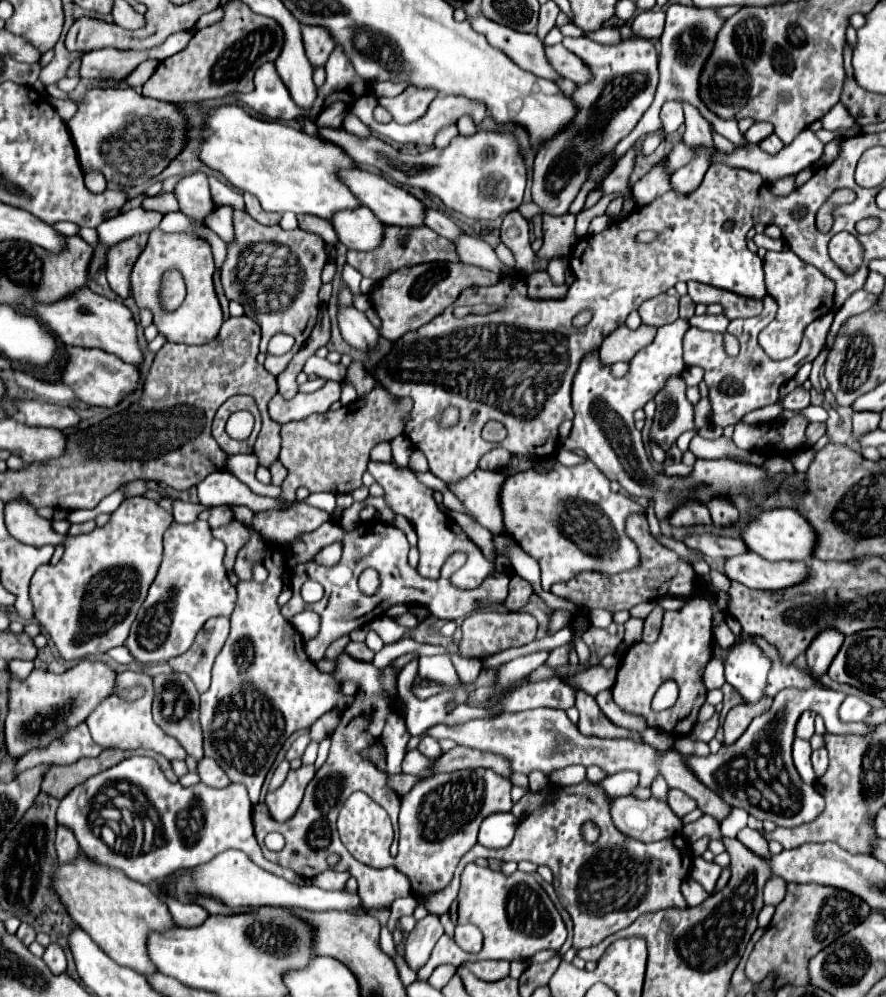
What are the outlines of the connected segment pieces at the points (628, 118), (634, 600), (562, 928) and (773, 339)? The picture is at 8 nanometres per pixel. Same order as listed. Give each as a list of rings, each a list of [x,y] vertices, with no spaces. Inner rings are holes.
[[[564,37],[562,45],[590,65],[592,81],[588,85],[580,85],[572,95],[580,113],[572,121],[570,129],[536,151],[532,201],[544,215],[554,217],[568,213],[588,177],[590,165],[610,153],[618,141],[636,127],[644,111],[652,105],[658,85],[658,55],[654,45],[646,39],[624,39],[620,45],[602,45],[588,37]]]
[[[630,515],[626,521],[626,533],[640,549],[640,565],[636,569],[618,573],[618,575],[602,575],[602,573],[578,573],[570,581],[562,581],[552,585],[552,593],[570,599],[576,605],[588,607],[588,609],[608,609],[612,613],[622,609],[632,609],[638,603],[654,601],[664,595],[674,597],[692,597],[698,591],[698,577],[688,561],[678,557],[674,551],[662,547],[650,533],[648,521],[644,515]]]
[[[474,863],[464,867],[462,883],[456,901],[452,903],[450,913],[454,915],[456,925],[472,923],[484,935],[484,947],[480,953],[466,953],[462,951],[450,935],[444,935],[432,949],[430,959],[418,971],[420,981],[428,981],[434,967],[442,963],[460,965],[464,961],[480,961],[480,959],[504,959],[504,961],[528,961],[534,953],[542,949],[560,949],[566,941],[566,925],[556,911],[554,903],[540,887],[540,883],[522,871],[506,877],[500,871],[484,869]],[[456,905],[456,913],[454,913]]]
[[[768,251],[764,255],[764,273],[766,273],[766,293],[776,299],[778,315],[760,333],[760,345],[768,357],[786,359],[798,351],[806,325],[810,325],[814,319],[822,317],[832,309],[834,281],[830,281],[816,267],[800,261],[792,251]]]

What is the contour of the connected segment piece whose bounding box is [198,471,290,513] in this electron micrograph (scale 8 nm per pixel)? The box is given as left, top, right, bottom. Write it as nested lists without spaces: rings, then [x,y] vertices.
[[[216,471],[208,475],[202,483],[198,483],[198,499],[206,509],[218,507],[218,505],[246,505],[254,513],[266,511],[266,509],[288,509],[290,503],[256,495],[248,485],[238,481],[228,471]]]

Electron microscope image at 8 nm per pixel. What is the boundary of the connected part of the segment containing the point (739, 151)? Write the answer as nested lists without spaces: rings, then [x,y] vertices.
[[[804,129],[788,147],[784,147],[784,149],[782,149],[780,153],[776,153],[776,155],[764,153],[762,149],[758,149],[756,143],[746,143],[746,145],[742,145],[742,147],[734,147],[732,153],[720,153],[718,149],[714,149],[714,153],[712,153],[712,157],[710,157],[710,163],[724,163],[724,165],[730,165],[730,167],[734,167],[734,169],[748,169],[748,171],[760,173],[764,181],[774,183],[776,179],[782,179],[782,177],[786,177],[786,175],[796,175],[796,173],[800,173],[804,167],[810,167],[816,159],[820,159],[822,149],[824,149],[824,143],[820,143],[810,129]]]

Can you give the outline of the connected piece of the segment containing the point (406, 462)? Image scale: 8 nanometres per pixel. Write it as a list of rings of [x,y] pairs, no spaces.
[[[400,435],[392,441],[392,459],[396,461],[396,465],[400,469],[410,469],[412,451],[414,451],[414,447],[410,445],[410,441],[404,435]]]

